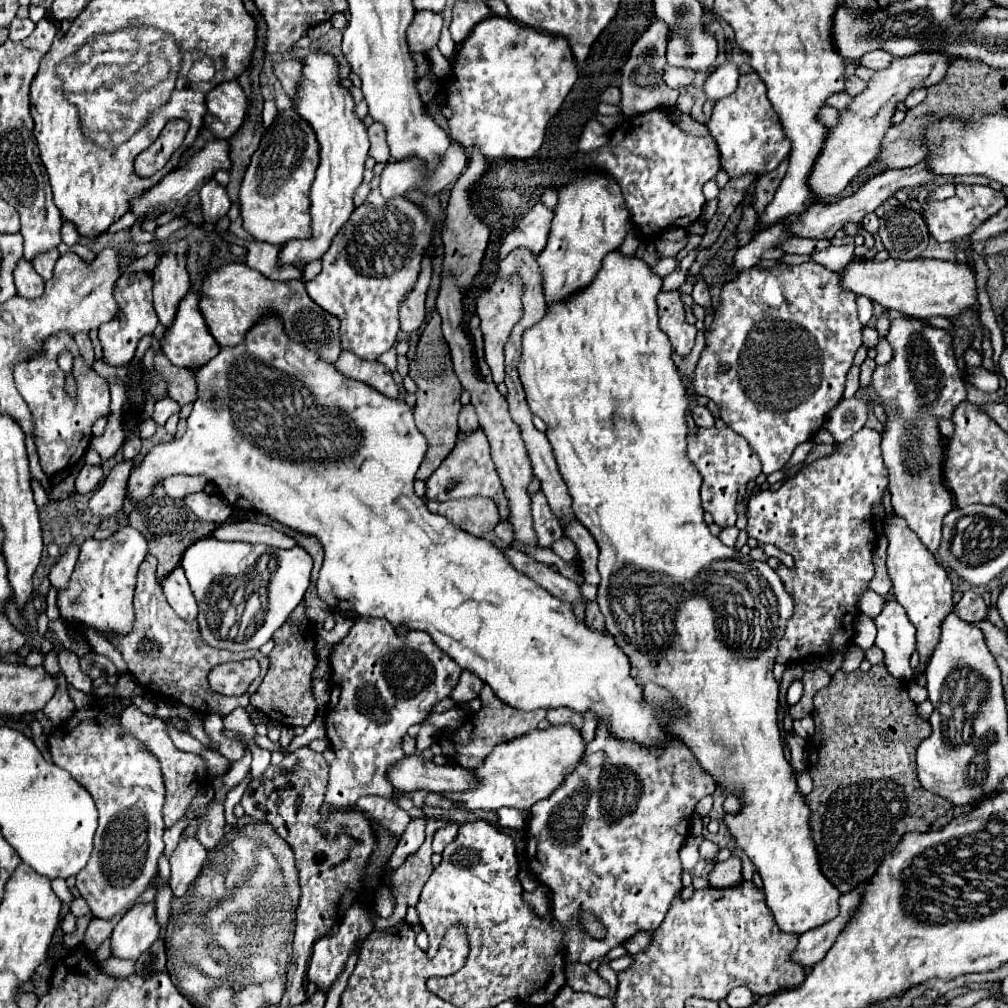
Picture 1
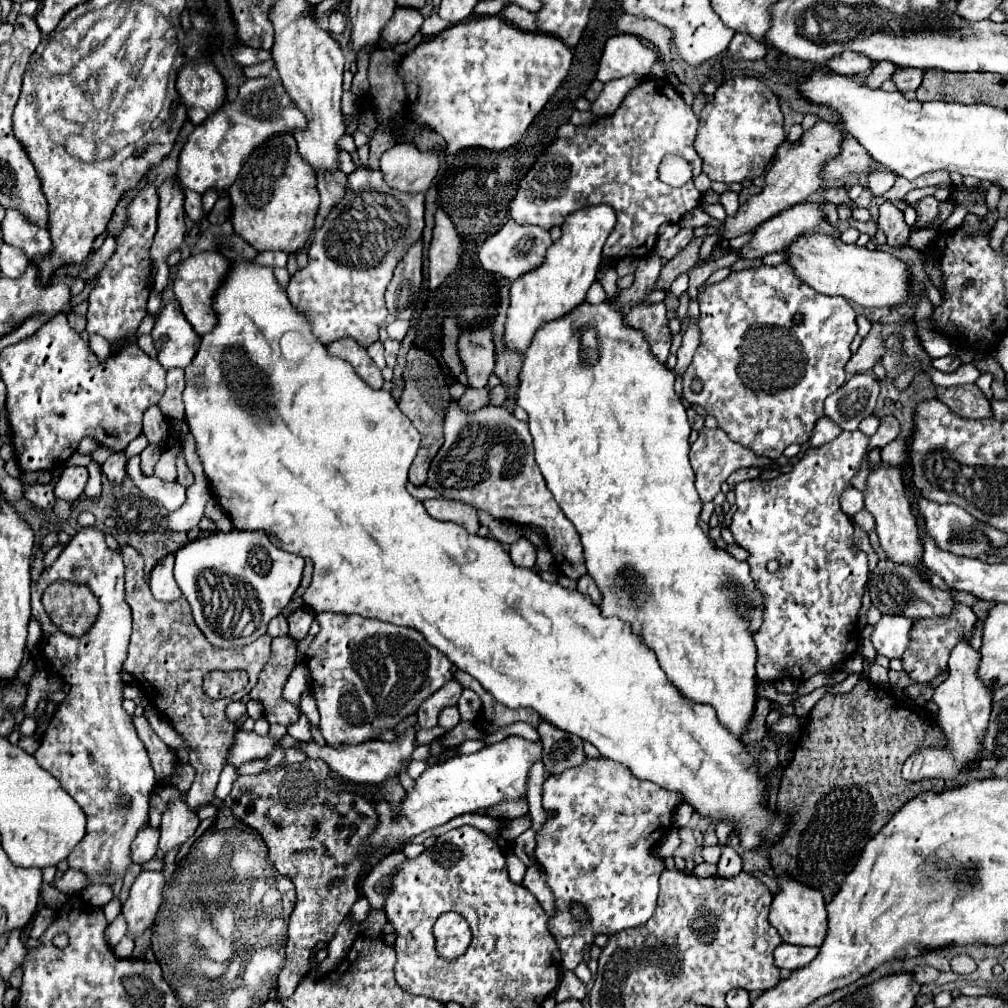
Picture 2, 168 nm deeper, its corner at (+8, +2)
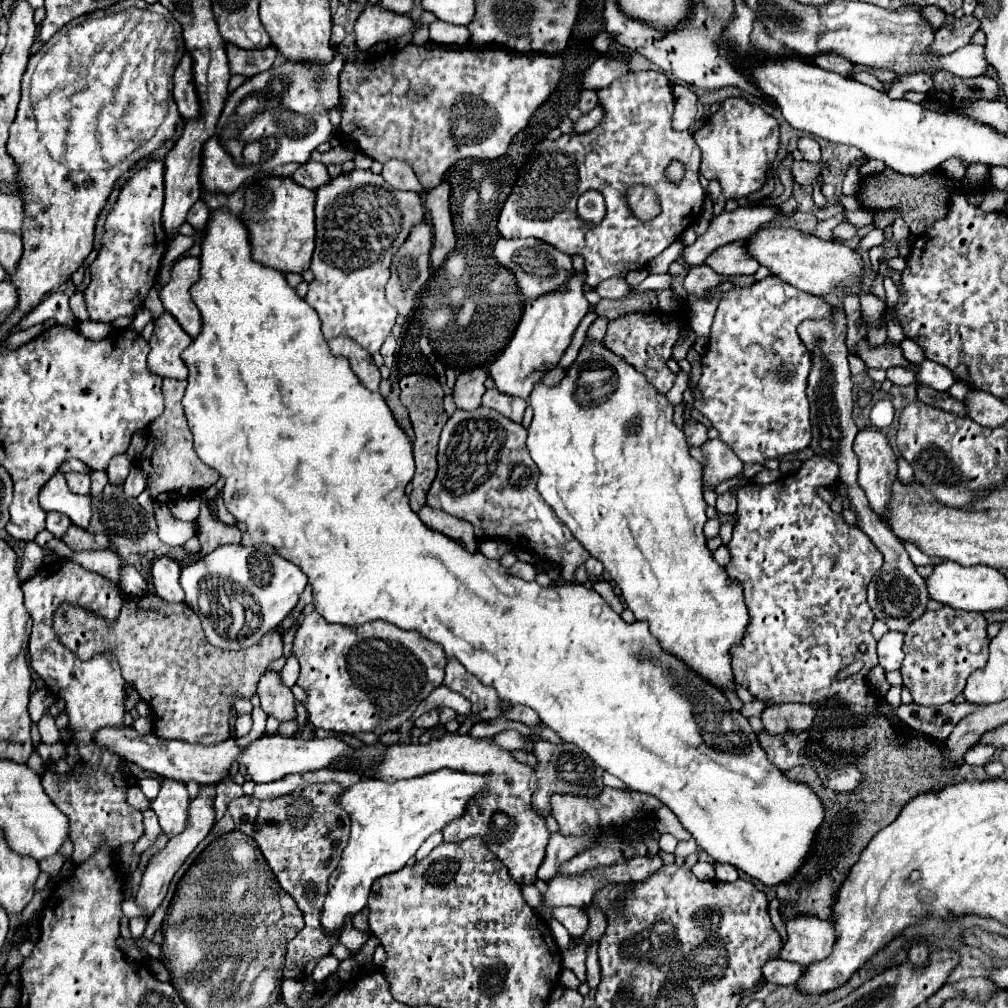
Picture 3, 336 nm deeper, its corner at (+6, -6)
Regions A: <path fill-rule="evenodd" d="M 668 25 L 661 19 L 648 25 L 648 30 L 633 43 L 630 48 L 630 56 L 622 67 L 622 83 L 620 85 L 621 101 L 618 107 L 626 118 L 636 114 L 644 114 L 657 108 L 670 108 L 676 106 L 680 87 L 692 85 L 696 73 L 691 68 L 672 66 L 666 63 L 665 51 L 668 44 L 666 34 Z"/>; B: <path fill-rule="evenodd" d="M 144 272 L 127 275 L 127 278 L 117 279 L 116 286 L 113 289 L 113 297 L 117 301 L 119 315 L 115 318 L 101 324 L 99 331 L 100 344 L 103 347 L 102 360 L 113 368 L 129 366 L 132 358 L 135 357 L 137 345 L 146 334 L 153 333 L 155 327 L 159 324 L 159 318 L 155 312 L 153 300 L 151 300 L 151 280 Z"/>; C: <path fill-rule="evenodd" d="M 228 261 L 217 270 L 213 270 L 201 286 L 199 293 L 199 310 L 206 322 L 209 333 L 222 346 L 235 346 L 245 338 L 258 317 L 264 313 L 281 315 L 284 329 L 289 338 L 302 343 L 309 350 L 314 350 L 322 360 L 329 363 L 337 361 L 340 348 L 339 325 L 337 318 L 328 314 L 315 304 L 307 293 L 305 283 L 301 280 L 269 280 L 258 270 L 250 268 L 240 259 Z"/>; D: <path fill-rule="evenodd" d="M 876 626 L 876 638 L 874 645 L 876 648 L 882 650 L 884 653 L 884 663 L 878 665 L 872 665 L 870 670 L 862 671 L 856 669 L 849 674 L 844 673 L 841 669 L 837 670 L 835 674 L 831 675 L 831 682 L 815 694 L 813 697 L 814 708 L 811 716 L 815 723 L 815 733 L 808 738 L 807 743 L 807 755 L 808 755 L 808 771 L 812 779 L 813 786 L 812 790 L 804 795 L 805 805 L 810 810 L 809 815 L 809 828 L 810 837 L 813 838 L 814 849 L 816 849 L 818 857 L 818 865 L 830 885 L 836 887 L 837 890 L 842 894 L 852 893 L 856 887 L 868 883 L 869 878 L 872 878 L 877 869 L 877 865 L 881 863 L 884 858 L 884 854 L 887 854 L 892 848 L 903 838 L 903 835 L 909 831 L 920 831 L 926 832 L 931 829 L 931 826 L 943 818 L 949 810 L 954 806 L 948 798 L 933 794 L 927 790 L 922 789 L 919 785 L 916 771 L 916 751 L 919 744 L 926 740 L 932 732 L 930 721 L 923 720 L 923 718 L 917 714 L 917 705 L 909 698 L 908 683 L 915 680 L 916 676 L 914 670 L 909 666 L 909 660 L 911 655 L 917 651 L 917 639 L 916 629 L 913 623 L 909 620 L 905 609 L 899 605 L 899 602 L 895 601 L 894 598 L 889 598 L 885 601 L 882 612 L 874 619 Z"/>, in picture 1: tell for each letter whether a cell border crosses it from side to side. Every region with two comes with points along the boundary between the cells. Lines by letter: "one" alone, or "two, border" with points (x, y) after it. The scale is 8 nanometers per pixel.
A: two, border (666, 63), (661, 68), (662, 79), (670, 87), (677, 89)
B: one
C: one
D: two, border (884, 663), (885, 668), (892, 675), (906, 684)

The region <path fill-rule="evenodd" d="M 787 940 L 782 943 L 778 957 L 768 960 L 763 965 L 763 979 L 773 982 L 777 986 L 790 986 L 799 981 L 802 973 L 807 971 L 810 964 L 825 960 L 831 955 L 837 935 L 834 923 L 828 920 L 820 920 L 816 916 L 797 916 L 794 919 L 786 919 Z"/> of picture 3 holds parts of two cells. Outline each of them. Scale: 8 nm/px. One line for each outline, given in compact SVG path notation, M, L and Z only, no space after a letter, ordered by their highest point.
M797 916L786 922L788 938L778 954L781 960L796 962L805 973L810 964L831 955L837 939L834 923L816 916Z
M775 957L763 965L762 973L766 982L773 982L777 986L790 986L799 981L802 970L796 962L789 962Z

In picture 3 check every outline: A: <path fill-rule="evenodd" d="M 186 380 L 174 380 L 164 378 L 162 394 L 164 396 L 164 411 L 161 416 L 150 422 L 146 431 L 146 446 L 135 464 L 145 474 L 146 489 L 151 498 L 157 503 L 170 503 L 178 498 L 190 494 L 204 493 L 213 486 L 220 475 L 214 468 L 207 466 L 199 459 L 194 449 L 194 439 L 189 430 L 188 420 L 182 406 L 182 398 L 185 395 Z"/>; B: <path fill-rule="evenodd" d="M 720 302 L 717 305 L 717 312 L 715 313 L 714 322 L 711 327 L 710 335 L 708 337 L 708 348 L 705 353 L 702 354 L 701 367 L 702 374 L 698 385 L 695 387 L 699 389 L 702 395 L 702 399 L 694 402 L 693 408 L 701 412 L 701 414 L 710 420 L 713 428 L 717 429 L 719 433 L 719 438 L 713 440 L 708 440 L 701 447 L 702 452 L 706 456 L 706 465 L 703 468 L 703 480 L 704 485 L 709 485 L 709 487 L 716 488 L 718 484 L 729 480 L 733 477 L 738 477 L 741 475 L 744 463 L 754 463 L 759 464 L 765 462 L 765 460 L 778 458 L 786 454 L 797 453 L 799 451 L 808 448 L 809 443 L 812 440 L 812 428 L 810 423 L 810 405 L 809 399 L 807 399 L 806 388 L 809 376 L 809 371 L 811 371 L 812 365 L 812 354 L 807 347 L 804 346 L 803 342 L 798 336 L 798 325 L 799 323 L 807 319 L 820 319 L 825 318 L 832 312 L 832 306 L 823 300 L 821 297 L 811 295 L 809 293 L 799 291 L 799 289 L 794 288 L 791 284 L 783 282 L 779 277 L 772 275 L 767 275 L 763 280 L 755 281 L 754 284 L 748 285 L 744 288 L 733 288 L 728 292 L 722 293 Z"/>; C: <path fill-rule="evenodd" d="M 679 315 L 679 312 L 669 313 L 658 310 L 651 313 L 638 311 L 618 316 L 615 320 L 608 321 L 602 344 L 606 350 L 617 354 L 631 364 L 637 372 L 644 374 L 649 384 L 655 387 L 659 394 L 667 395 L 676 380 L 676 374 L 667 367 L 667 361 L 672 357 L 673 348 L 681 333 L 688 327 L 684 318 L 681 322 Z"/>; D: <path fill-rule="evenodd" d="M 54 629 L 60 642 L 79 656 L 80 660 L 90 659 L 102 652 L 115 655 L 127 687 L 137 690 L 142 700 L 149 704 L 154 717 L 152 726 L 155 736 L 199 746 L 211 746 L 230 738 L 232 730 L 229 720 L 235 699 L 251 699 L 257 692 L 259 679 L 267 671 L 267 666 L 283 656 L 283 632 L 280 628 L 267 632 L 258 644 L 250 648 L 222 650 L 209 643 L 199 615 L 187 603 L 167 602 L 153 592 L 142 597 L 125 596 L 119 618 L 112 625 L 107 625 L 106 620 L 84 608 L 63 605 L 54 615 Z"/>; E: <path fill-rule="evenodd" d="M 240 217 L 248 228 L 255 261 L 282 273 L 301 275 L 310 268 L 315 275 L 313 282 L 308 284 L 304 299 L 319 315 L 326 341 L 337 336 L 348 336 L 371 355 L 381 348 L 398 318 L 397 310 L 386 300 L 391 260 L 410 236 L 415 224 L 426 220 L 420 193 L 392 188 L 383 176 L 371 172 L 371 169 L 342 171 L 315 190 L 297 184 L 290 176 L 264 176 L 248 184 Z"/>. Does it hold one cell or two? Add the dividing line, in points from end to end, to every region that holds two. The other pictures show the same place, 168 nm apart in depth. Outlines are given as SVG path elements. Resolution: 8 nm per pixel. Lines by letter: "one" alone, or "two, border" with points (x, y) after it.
A: one
B: two, border (719, 439), (731, 450), (744, 462)
C: one
D: one
E: two, border (314, 190), (315, 236), (310, 267)

